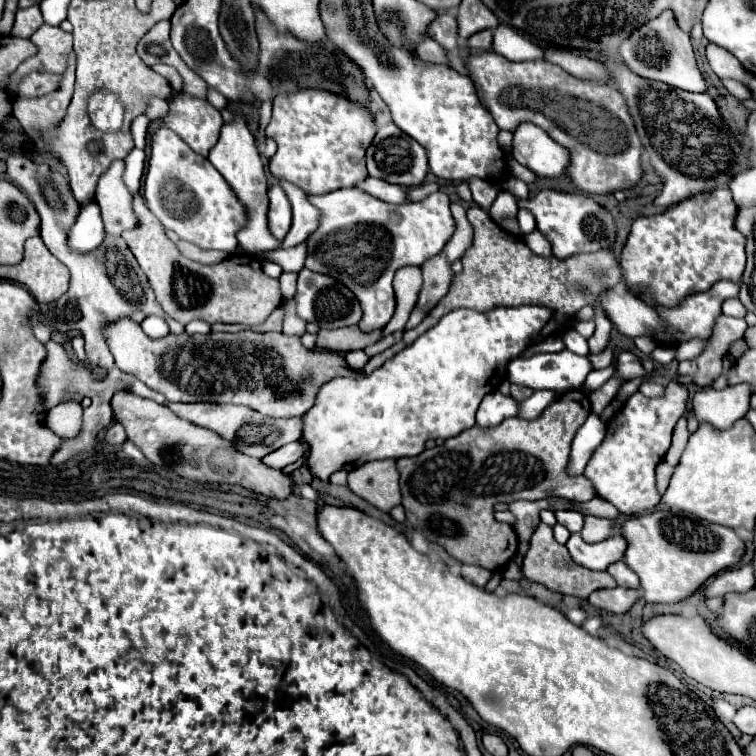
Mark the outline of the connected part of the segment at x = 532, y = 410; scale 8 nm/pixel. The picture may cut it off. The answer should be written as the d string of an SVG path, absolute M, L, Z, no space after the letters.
M537 390L537 392L533 392L527 400L521 402L519 416L521 418L529 418L529 420L537 418L545 410L545 404L551 404L555 400L555 396L557 394L549 392L549 390Z

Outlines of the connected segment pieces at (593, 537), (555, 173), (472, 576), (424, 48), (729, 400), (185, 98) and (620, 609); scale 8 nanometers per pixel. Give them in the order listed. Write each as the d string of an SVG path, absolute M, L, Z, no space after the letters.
M585 516L585 524L581 530L583 540L587 542L599 542L607 538L611 532L611 520L605 518L595 518L595 516Z
M521 124L515 130L511 154L539 178L563 178L571 162L569 152L535 124Z
M463 564L461 566L461 576L465 580L469 580L471 584L477 584L479 588L483 588L483 572L481 572L479 566L467 566L467 564Z
M423 38L417 46L415 46L415 52L421 60L425 62L435 62L435 64L447 64L445 60L445 48L441 48L435 40L429 40L429 38Z
M737 384L725 390L705 388L693 396L691 416L717 430L731 428L733 422L743 418L749 410L749 396L751 388L747 384Z
M173 92L169 98L169 112L161 118L163 126L177 132L189 148L207 156L219 138L223 118L205 98L195 98L183 92Z
M617 586L617 588L611 588L611 590L597 590L587 600L589 600L591 606L607 610L611 614L625 614L637 598L639 598L637 590Z

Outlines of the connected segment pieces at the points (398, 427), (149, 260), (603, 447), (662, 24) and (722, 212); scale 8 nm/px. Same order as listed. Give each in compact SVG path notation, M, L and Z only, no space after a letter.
M497 306L489 312L457 308L445 314L437 326L387 360L371 376L329 380L319 388L313 408L303 416L301 440L311 450L305 466L315 478L329 482L329 476L337 470L357 468L369 460L419 456L425 450L427 440L447 440L475 426L475 412L483 396L493 392L493 388L505 380L511 360L519 358L527 348L539 342L541 330L549 320L553 320L553 310L543 306Z
M135 198L133 208L139 224L135 230L125 232L123 238L143 268L163 312L173 320L181 322L183 326L191 320L203 320L207 324L223 322L253 328L263 324L267 316L281 304L279 280L265 276L261 262L255 256L241 254L213 266L203 266L179 254L175 244L165 236L161 222L145 206L143 198Z
M671 378L663 396L647 398L641 392L635 392L621 410L615 412L607 422L605 440L595 448L585 468L585 476L591 480L597 496L629 516L641 510L651 510L659 504L661 496L655 488L655 466L671 446L673 426L687 412L687 400L687 388Z
M663 12L657 20L651 20L643 28L635 30L627 40L621 42L619 54L621 54L623 64L631 72L635 72L643 78L659 80L659 82L665 82L669 86L675 86L675 88L681 88L687 92L705 92L707 90L707 82L701 76L697 62L695 62L689 34L685 34L679 28L673 12Z
M719 188L711 194L689 198L663 214L641 216L633 222L627 244L621 252L619 264L623 268L625 284L639 292L639 298L647 304L675 306L685 296L695 292L707 292L715 282L729 280L739 282L745 270L745 236L733 228L737 216L737 206L729 196L729 188Z

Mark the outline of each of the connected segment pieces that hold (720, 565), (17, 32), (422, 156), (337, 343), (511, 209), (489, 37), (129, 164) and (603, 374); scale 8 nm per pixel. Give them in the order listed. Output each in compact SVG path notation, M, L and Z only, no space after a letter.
M655 510L629 518L621 524L621 534L627 540L623 562L639 576L647 602L679 602L691 596L707 578L735 566L743 558L741 538L735 530L691 518L685 512Z
M31 6L31 8L25 8L25 10L17 12L11 34L17 36L17 38L29 38L39 26L41 26L39 6Z
M389 122L377 130L375 138L371 140L371 144L367 148L365 162L367 162L369 176L377 176L389 184L399 184L399 186L419 186L429 170L425 148L419 146L405 132L401 132L393 122Z
M357 326L339 328L339 330L319 330L315 348L345 354L345 352L353 352L353 350L363 350L363 348L375 344L379 338L381 338L381 330L365 334Z
M499 192L497 200L493 202L493 206L491 206L491 210L489 210L489 216L491 216L497 224L501 224L503 220L515 218L517 212L519 212L519 208L517 208L517 204L515 204L513 194L509 194L509 192Z
M481 30L477 34L473 34L467 44L473 48L473 50L489 50L491 48L491 42L493 42L493 30Z
M133 148L133 152L123 158L123 162L125 162L123 182L125 182L125 186L131 194L137 194L139 182L141 182L141 176L143 176L143 168L145 168L145 152L139 150L139 148Z
M613 366L603 368L603 370L593 370L593 372L589 372L589 376L587 376L585 384L583 384L583 390L593 392L593 390L601 388L601 386L603 386L611 376L613 376L613 372L615 372L615 368L613 368Z

